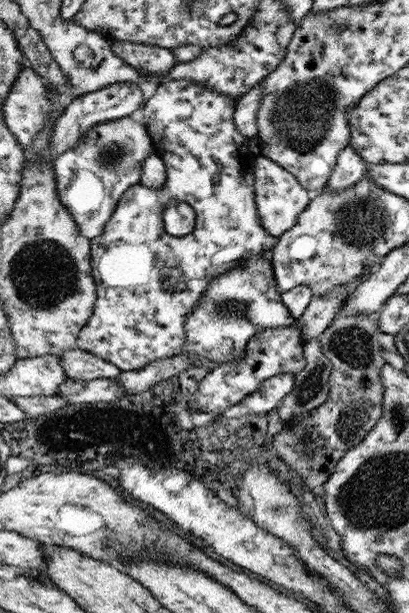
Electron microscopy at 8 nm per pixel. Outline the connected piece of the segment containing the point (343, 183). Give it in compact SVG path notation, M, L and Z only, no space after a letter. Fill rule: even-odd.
M352 146L346 147L338 155L337 166L333 168L332 178L324 190L340 192L345 191L346 188L352 188L354 184L365 178L369 164L357 149Z

